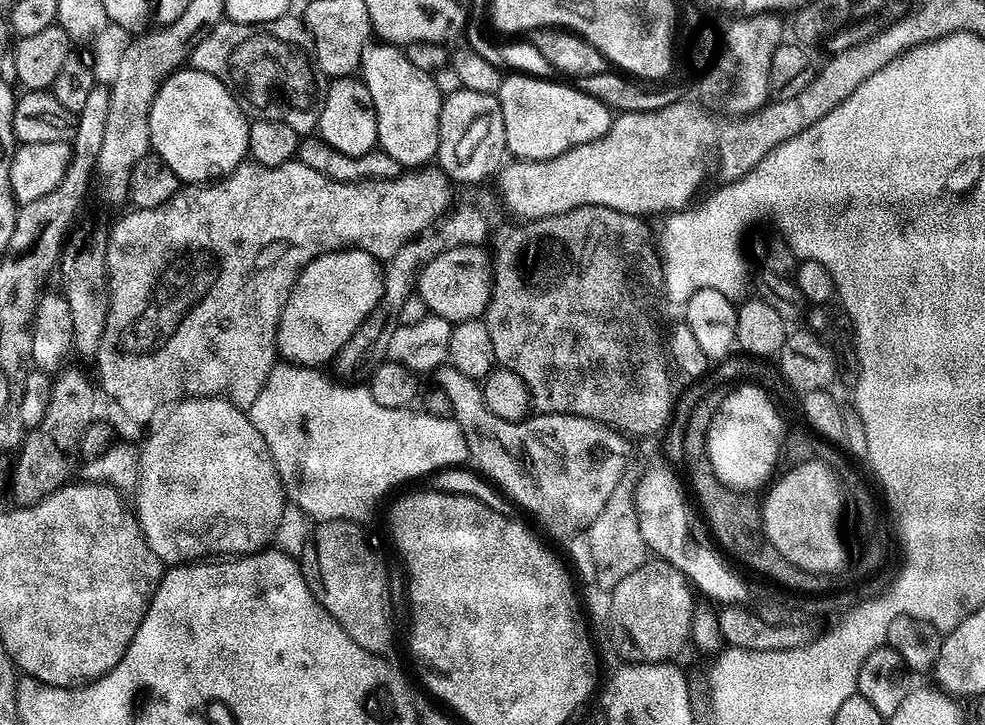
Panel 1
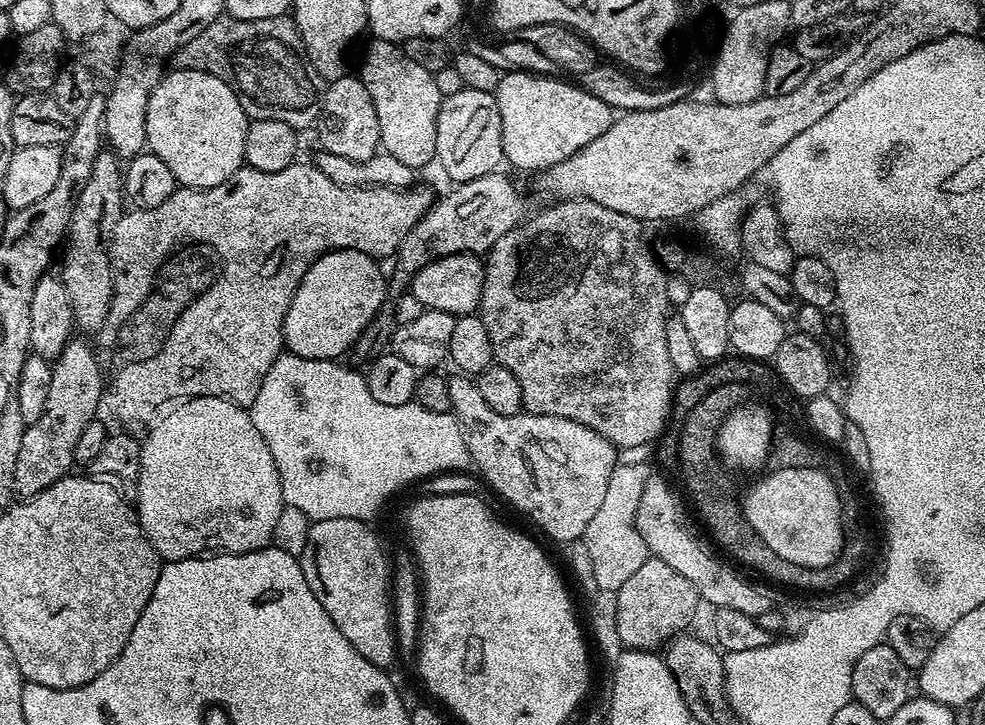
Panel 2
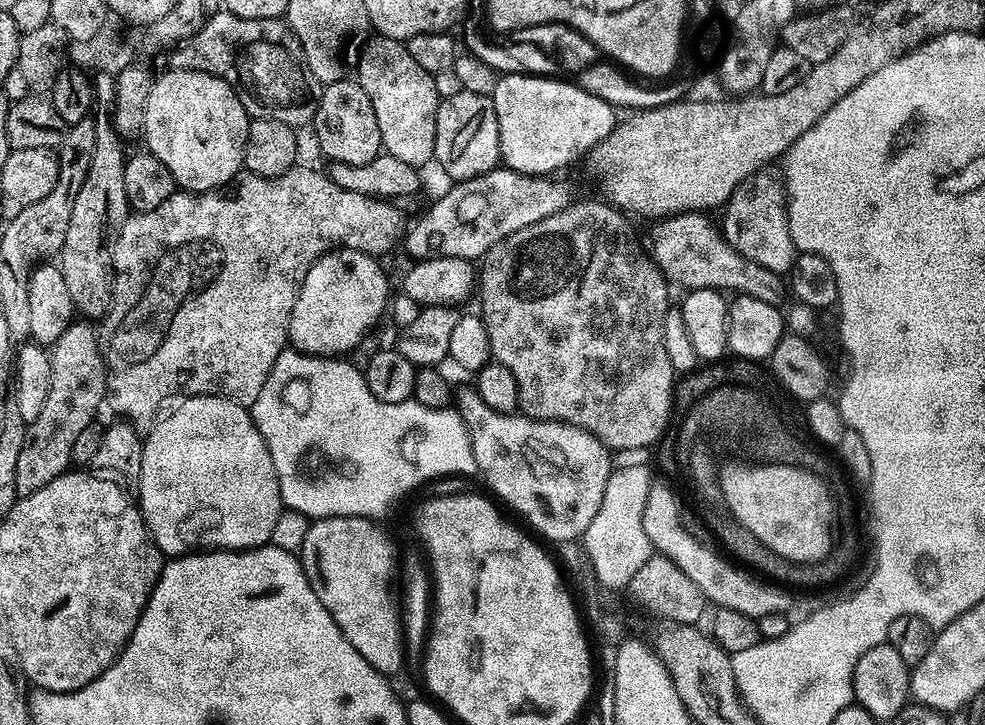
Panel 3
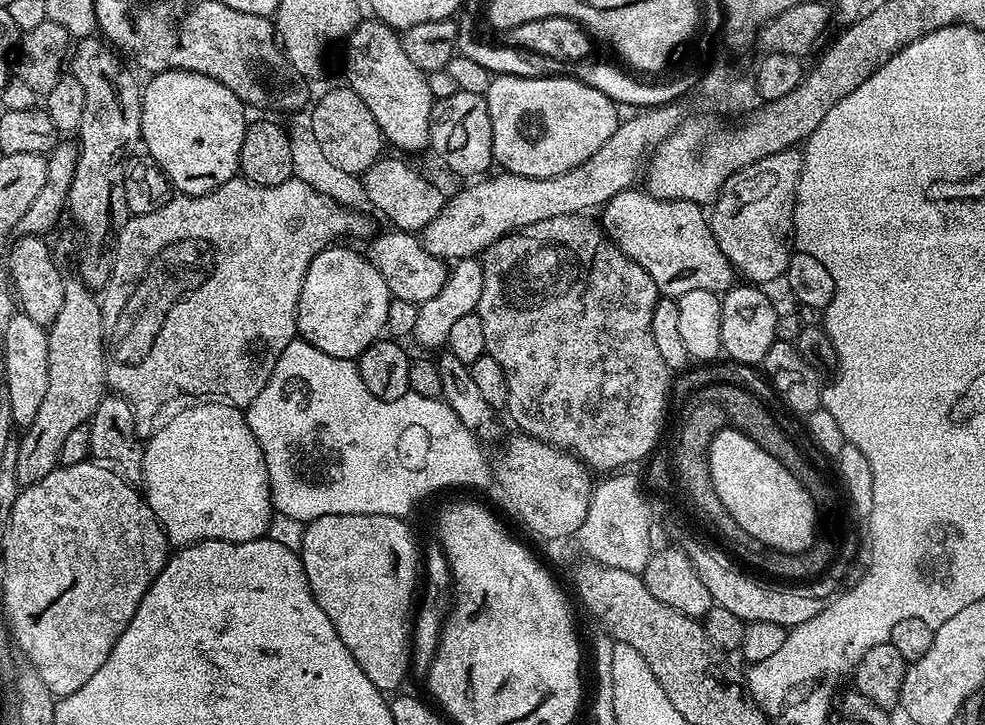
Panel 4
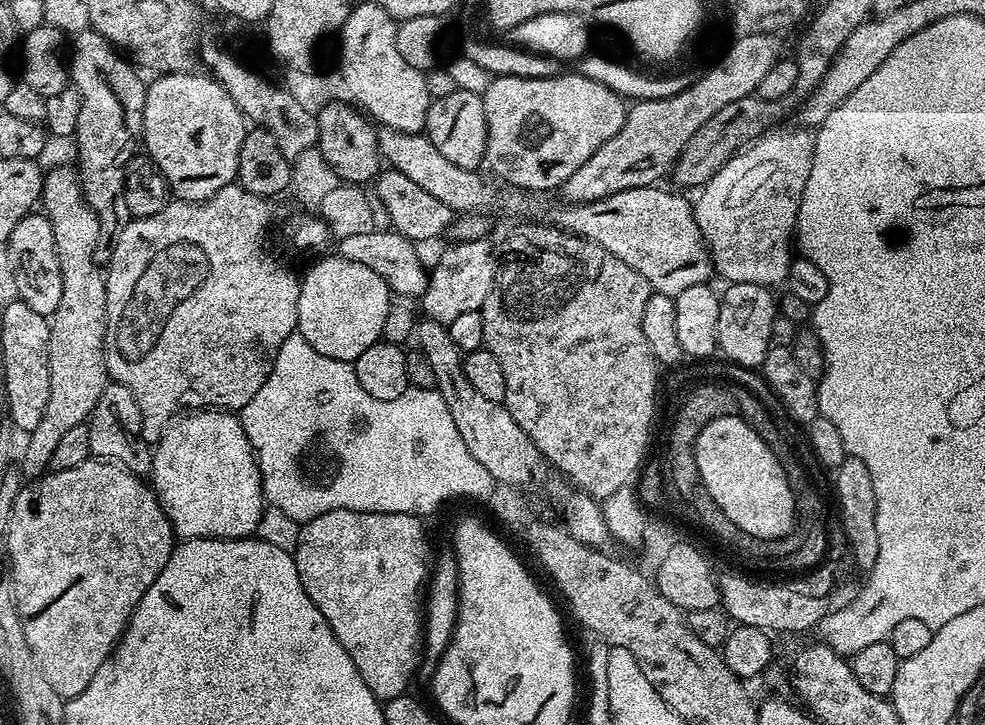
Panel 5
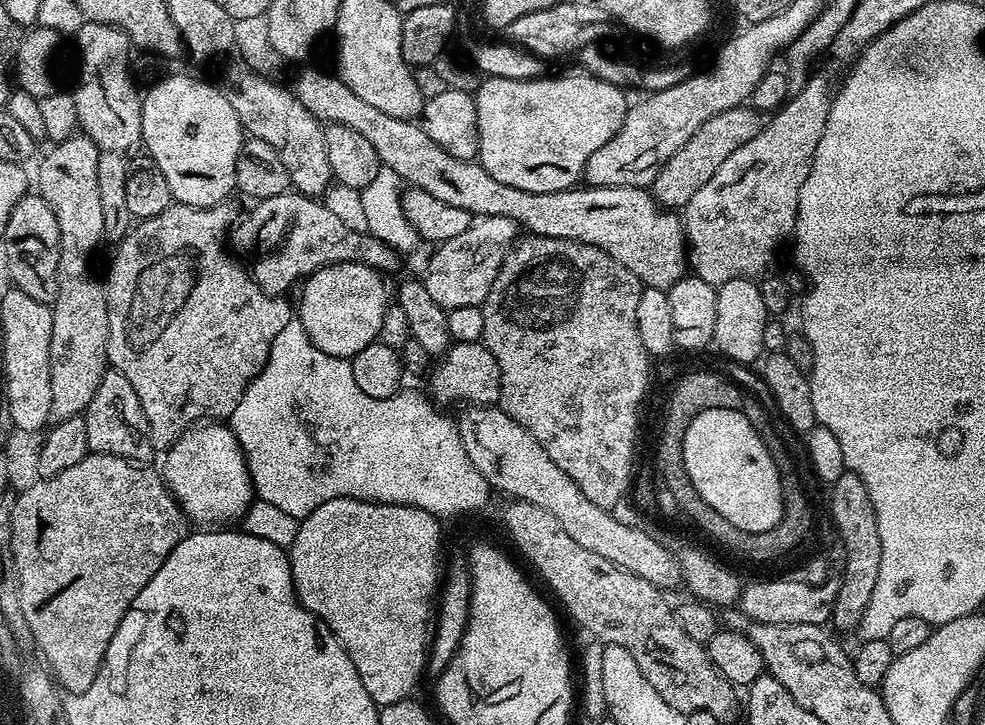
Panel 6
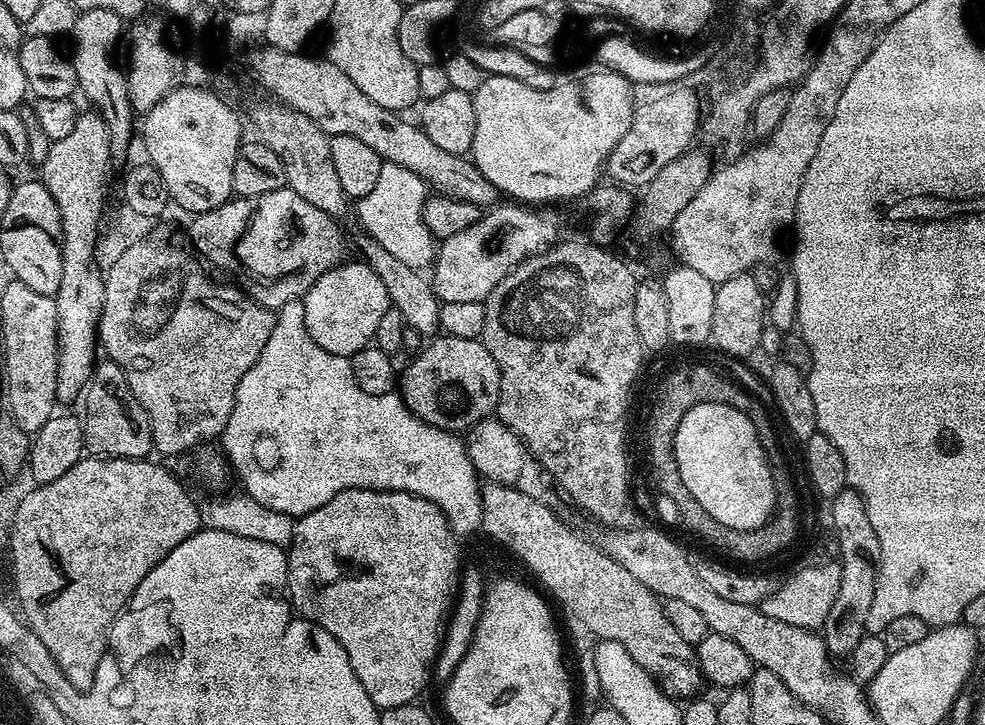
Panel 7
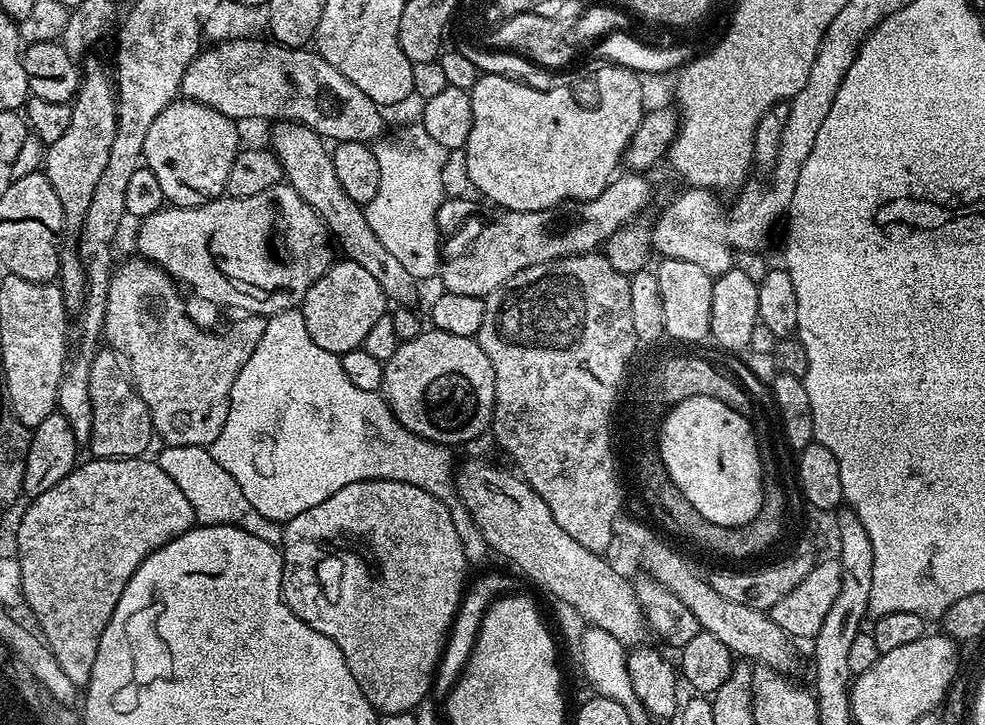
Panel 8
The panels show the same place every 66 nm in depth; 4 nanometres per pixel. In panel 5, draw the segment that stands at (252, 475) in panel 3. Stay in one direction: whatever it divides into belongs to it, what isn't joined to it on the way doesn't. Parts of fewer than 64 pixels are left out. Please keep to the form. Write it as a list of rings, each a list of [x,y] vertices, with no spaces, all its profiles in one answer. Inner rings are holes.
[[[204,408],[187,413],[165,427],[152,453],[150,483],[172,523],[173,533],[185,539],[247,539],[255,535],[266,507],[260,466],[239,417],[225,409]]]

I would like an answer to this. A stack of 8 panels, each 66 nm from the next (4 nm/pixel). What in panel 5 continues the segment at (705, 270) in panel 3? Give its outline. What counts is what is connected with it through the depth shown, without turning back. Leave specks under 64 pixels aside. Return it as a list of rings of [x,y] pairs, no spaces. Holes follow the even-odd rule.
[[[381,127],[378,135],[380,137],[380,155],[386,161],[387,167],[398,170],[402,174],[406,174],[406,178],[418,182],[418,186],[422,186],[422,190],[426,190],[429,194],[434,194],[434,198],[446,202],[446,206],[450,206],[453,213],[484,214],[489,211],[487,208],[492,208],[497,204],[500,208],[506,207],[510,215],[520,216],[516,218],[546,217],[547,223],[551,224],[553,228],[560,228],[564,232],[586,238],[590,242],[602,246],[602,250],[610,250],[610,254],[614,254],[614,258],[622,258],[622,262],[626,262],[626,266],[630,266],[630,270],[638,270],[638,274],[642,274],[642,278],[646,278],[646,282],[653,292],[661,292],[673,298],[682,294],[682,290],[687,290],[689,286],[707,284],[713,279],[712,253],[708,251],[706,242],[698,230],[693,201],[679,196],[679,194],[684,195],[679,191],[676,191],[677,193],[667,192],[666,189],[660,188],[661,186],[622,190],[618,194],[610,194],[606,198],[598,198],[594,202],[585,204],[559,202],[560,204],[554,205],[548,212],[547,206],[540,201],[543,199],[527,190],[499,192],[494,185],[487,184],[479,176],[481,174],[479,171],[454,166],[454,162],[449,162],[439,152],[438,146],[434,146],[434,142],[428,140],[427,135],[418,132],[399,132],[386,127]]]

